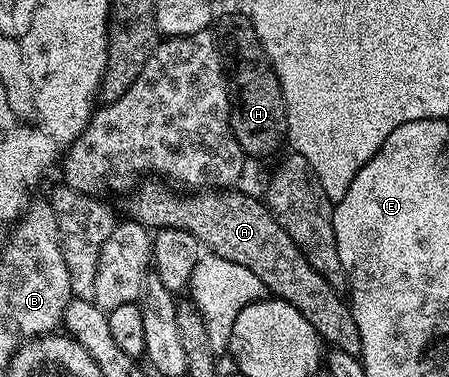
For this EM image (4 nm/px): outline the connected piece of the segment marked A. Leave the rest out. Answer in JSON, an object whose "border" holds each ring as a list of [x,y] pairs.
{"border":[[[148,179],[137,184],[131,193],[127,194],[128,213],[127,220],[142,223],[149,231],[158,229],[185,229],[190,231],[199,239],[201,246],[211,256],[230,259],[230,263],[238,263],[258,275],[260,282],[264,284],[265,290],[273,298],[290,303],[306,315],[306,323],[314,327],[314,331],[320,333],[321,338],[332,349],[341,349],[353,355],[359,354],[362,347],[362,335],[358,335],[358,323],[354,323],[352,306],[347,300],[340,298],[341,290],[335,285],[331,285],[327,279],[302,255],[302,251],[286,235],[284,228],[276,222],[276,217],[268,210],[267,204],[256,197],[251,197],[248,193],[239,193],[239,188],[229,187],[219,191],[188,191],[171,193],[169,186],[160,179]]]}

